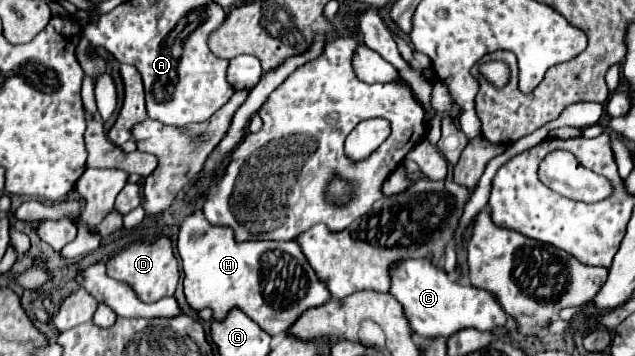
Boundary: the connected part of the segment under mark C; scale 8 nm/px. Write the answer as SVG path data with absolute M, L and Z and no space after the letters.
M429 255L421 259L399 259L395 263L395 271L399 269L403 269L407 275L391 275L389 293L401 303L413 333L421 337L449 337L465 327L491 331L493 327L505 325L507 313L501 309L499 301L493 299L491 291L481 291L477 287L451 281L445 269L435 265Z

